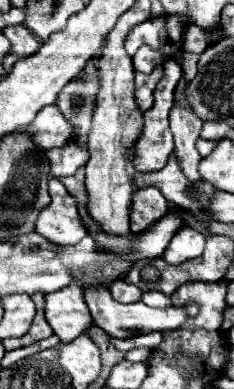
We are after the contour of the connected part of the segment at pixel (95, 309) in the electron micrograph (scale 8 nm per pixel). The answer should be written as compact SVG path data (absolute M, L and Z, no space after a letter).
M88 287L86 293L84 293L84 299L90 307L94 323L98 327L102 327L110 337L116 337L116 339L128 339L128 337L134 337L134 335L140 335L140 333L144 335L144 333L152 333L152 331L176 331L188 319L184 307L174 307L172 305L172 307L166 307L166 309L156 309L156 307L148 307L142 301L122 305L104 287L98 287L98 289Z

